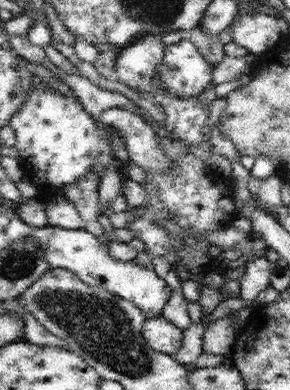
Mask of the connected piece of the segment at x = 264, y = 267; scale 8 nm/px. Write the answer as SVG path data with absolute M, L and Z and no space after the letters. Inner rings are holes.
M266 256L250 261L239 282L242 291L240 298L254 302L260 292L271 284L271 262Z

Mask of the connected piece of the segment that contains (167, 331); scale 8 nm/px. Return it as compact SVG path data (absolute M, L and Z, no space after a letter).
M162 315L145 322L143 335L150 346L161 353L174 356L183 348L183 330Z

